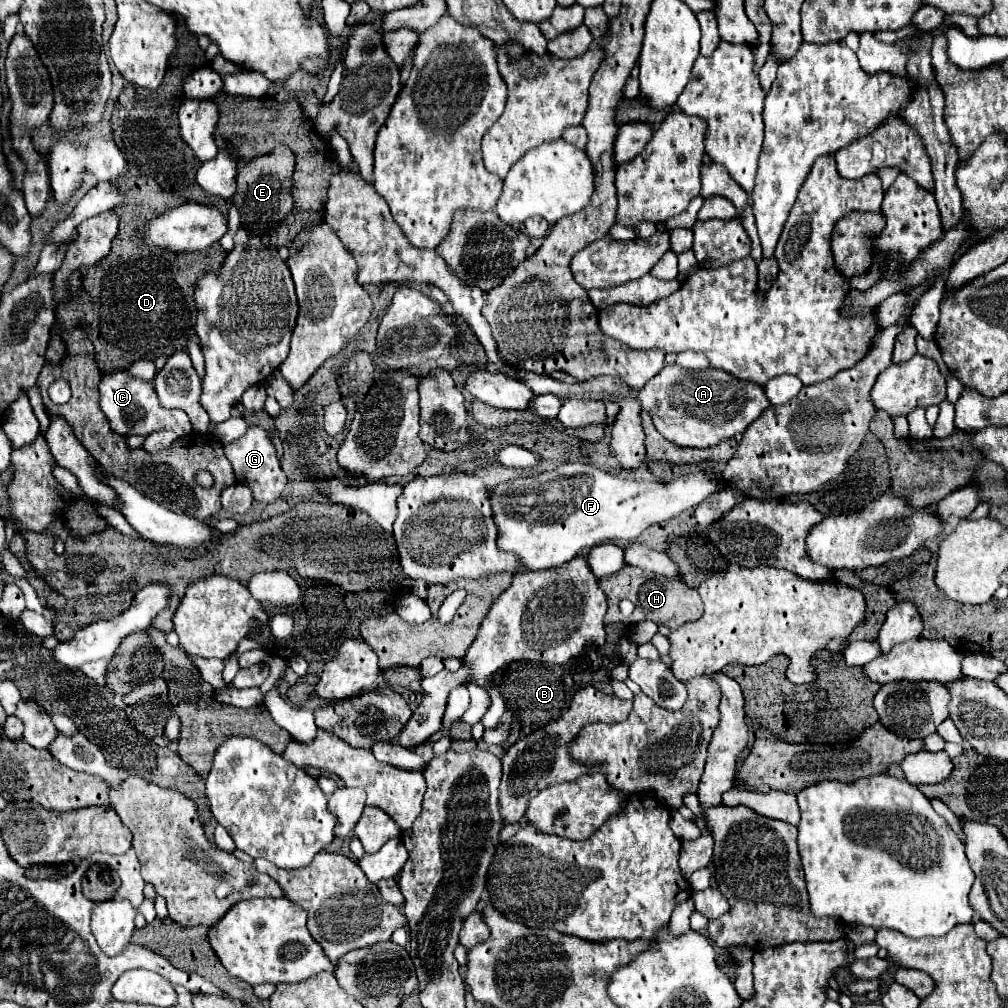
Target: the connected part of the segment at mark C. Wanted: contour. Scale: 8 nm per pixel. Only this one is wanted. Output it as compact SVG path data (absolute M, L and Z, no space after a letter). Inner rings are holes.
M112 371L102 375L98 389L100 389L100 409L106 413L110 427L120 435L126 437L150 435L152 431L160 431L160 429L174 429L174 432L182 437L192 432L192 423L188 415L182 413L180 409L164 409L158 403L152 383L148 381L134 379L126 371Z

